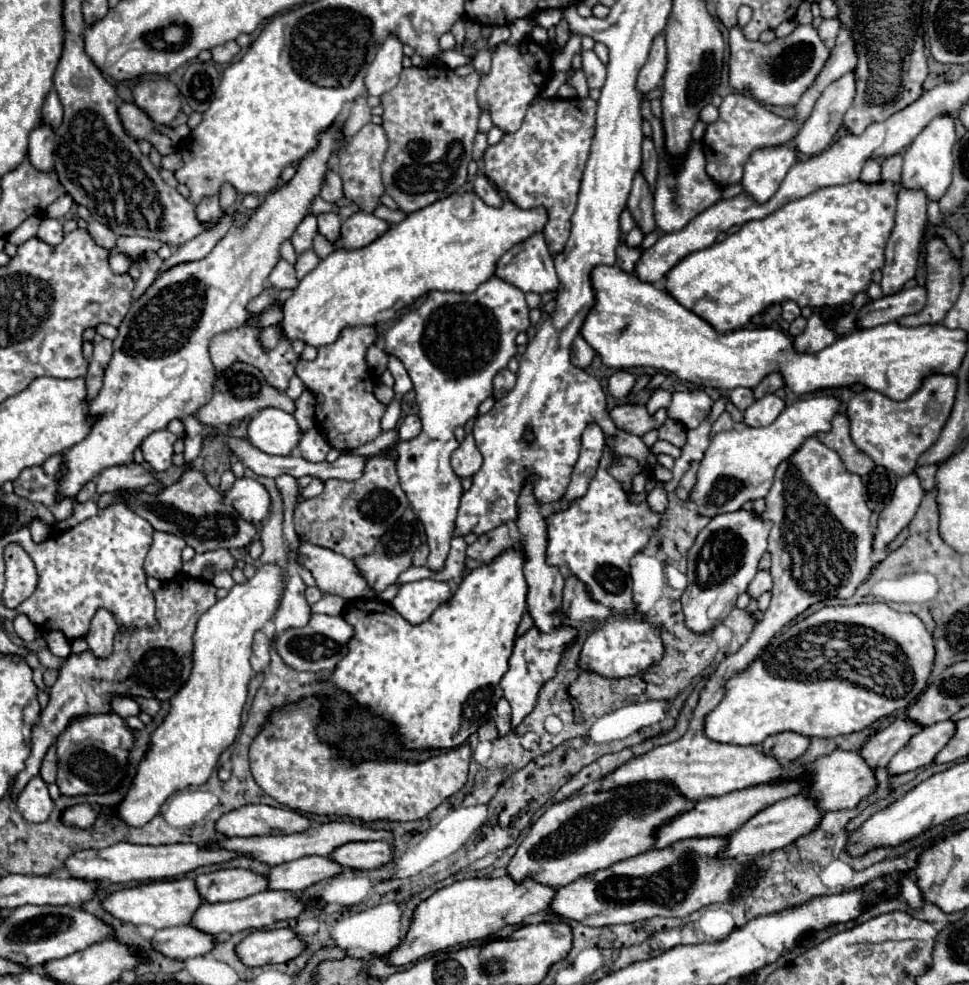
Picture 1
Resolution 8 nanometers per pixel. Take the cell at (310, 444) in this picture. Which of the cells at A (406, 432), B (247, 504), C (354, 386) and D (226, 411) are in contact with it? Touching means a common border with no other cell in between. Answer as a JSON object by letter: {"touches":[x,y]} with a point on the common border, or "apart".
{"A":"apart","B":"apart","C":{"touches":[325,435]},"D":"apart"}

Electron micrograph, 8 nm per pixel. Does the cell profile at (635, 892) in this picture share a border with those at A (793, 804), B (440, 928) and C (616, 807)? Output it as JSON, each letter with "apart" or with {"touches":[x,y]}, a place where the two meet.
{"A":{"touches":[723,849]},"B":{"touches":[551,900]},"C":{"touches":[603,868]}}

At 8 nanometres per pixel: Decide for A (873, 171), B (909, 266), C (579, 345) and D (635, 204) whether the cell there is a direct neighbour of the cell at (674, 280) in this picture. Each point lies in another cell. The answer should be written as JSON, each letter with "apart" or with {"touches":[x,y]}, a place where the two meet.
{"A":{"touches":[869,182]},"B":{"touches":[892,228]},"C":"apart","D":"apart"}

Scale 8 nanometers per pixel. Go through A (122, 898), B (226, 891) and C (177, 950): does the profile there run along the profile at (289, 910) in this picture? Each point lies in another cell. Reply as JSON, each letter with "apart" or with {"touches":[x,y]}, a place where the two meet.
{"A":{"touches":[194,913]},"B":{"touches":[237,899]},"C":{"touches":[201,930]}}

